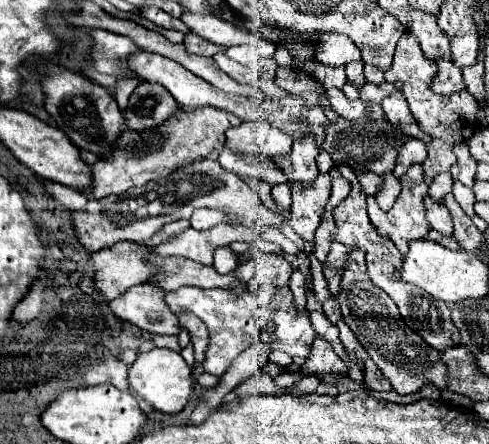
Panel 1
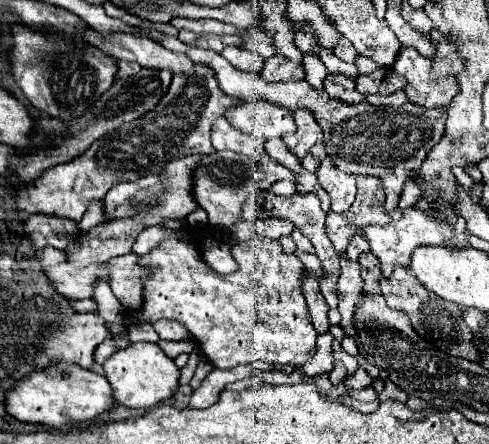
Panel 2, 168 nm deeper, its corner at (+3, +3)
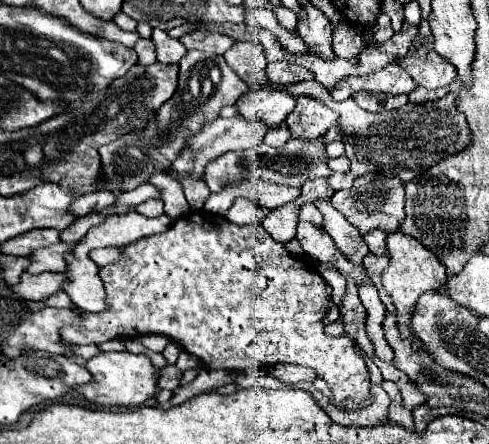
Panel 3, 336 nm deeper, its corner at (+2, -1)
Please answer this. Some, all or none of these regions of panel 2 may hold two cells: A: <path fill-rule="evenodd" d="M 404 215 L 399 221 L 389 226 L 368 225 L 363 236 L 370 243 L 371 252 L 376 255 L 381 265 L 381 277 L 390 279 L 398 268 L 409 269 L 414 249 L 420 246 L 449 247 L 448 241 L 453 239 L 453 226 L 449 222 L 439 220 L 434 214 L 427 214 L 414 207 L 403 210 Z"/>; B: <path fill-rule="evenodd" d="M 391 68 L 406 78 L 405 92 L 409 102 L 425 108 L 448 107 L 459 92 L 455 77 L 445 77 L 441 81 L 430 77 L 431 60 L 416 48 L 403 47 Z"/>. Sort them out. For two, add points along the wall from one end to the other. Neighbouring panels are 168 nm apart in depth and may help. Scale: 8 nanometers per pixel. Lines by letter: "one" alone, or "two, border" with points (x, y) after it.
A: one
B: one

